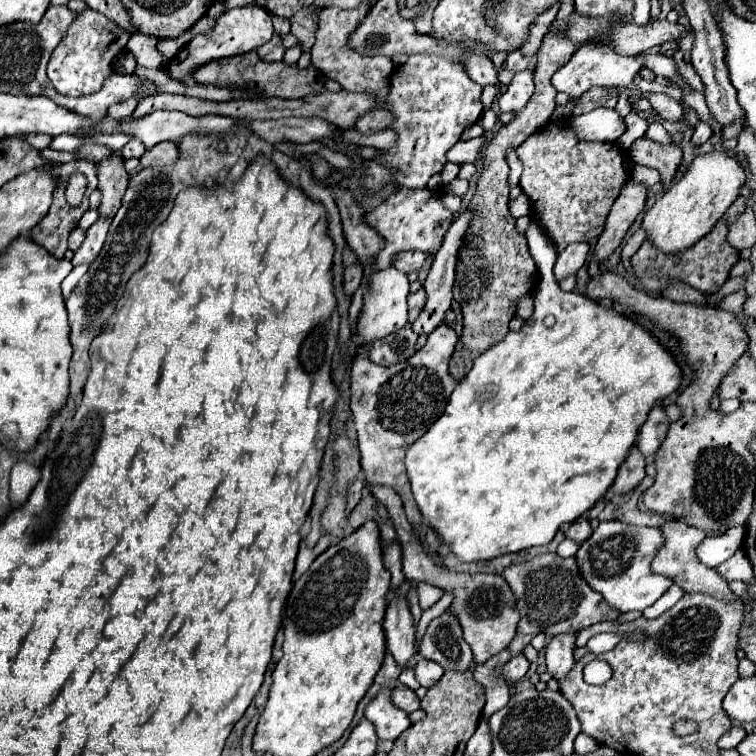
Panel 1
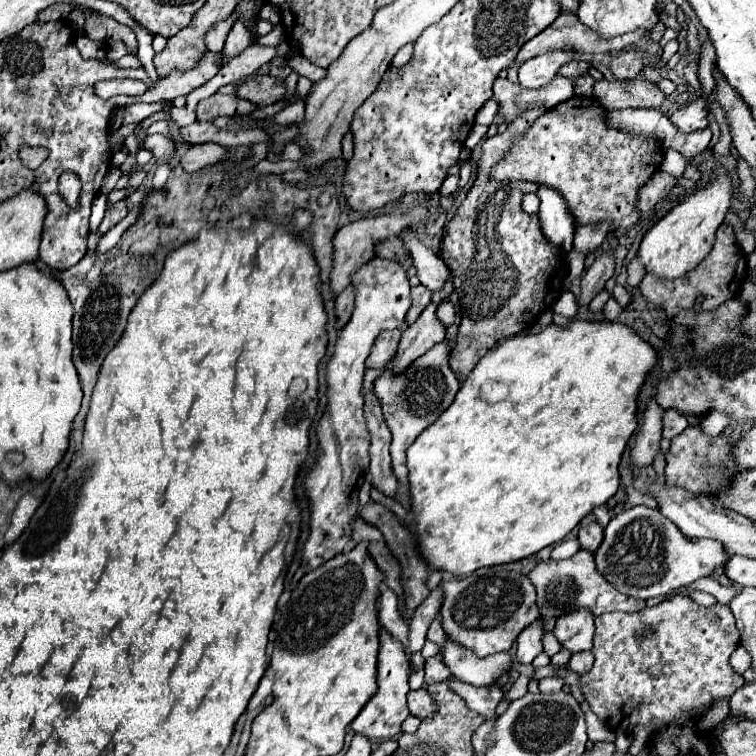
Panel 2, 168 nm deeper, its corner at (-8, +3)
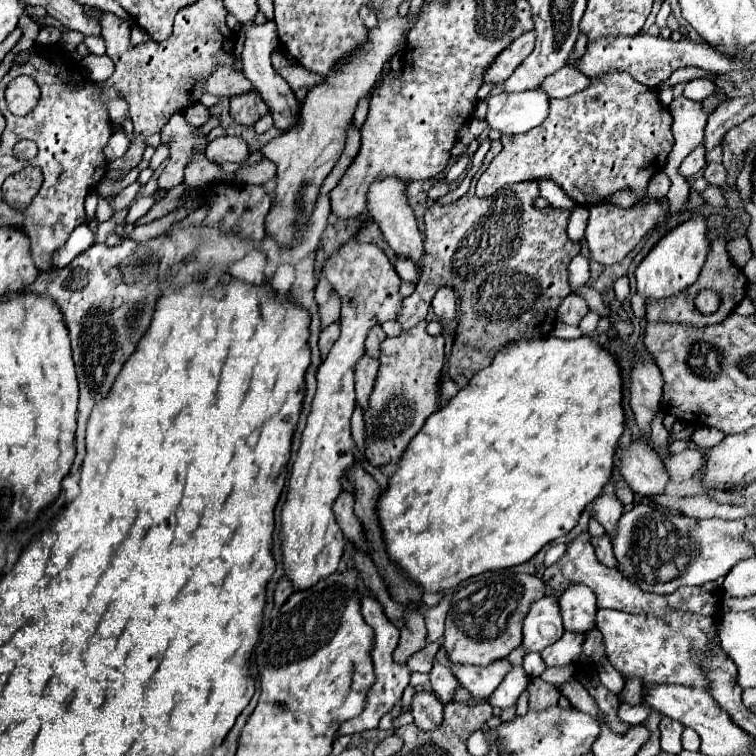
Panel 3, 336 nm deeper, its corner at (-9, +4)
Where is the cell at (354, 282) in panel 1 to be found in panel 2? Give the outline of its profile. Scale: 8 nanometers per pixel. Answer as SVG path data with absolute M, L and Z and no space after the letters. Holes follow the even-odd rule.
M347 285L345 291L341 295L337 295L337 301L335 301L335 313L337 313L337 327L339 329L351 317L353 307L355 307L355 289L353 289L353 285Z

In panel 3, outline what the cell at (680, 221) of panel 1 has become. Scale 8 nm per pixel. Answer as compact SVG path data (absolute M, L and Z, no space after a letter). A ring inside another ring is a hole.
M696 216L690 218L688 222L676 226L670 230L650 252L648 256L640 262L636 268L636 290L648 300L664 300L670 298L688 286L692 286L698 280L698 274L704 266L706 254L708 254L710 242L706 238L706 220Z

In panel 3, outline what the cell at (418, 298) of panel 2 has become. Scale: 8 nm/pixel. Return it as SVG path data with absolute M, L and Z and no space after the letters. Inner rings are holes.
M500 140L492 142L478 174L471 180L470 190L458 202L448 206L434 204L426 210L420 282L416 290L404 298L396 316L402 330L410 330L426 318L436 284L454 284L462 300L462 314L458 342L452 348L446 372L460 388L466 386L476 372L490 366L498 350L506 344L520 338L550 336L556 324L556 310L570 294L568 262L580 252L580 244L574 244L566 234L568 212L552 206L538 210L534 206L538 198L536 182L514 184L488 198L476 196L477 179L500 150Z

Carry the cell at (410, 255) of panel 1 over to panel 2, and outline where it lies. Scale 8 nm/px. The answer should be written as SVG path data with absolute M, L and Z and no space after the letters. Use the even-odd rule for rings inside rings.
M399 237L377 243L377 255L383 257L383 259L397 261L403 269L409 269L413 265L413 259L411 259L409 251L407 251L407 247L403 245L403 241Z

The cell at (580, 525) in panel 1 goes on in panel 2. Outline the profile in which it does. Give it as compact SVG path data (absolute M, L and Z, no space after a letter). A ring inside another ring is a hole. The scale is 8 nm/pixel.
M597 521L581 525L581 529L579 529L579 543L581 543L583 549L595 551L601 545L601 539L603 539L603 527Z

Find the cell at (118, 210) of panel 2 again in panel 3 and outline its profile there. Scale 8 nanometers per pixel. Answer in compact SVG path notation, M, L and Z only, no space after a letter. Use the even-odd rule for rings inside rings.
M134 182L134 184L126 186L126 188L112 200L112 208L114 208L114 212L118 212L118 210L122 210L122 208L128 208L128 206L132 204L132 200L136 198L138 190L140 190L140 182Z

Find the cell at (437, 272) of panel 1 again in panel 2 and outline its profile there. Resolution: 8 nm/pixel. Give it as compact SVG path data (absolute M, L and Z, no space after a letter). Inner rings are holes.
M431 301L423 309L419 319L403 331L399 351L397 351L393 365L391 365L391 369L395 373L401 373L401 369L405 369L409 363L413 363L425 351L429 351L435 343L445 339L445 325L435 315L437 307L439 307L439 303Z

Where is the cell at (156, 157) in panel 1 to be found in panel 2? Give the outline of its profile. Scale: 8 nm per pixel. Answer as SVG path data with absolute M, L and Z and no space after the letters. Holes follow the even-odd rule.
M201 143L201 145L189 145L185 149L185 153L181 155L181 167L187 173L205 169L217 161L223 159L225 147L217 145L217 143Z

